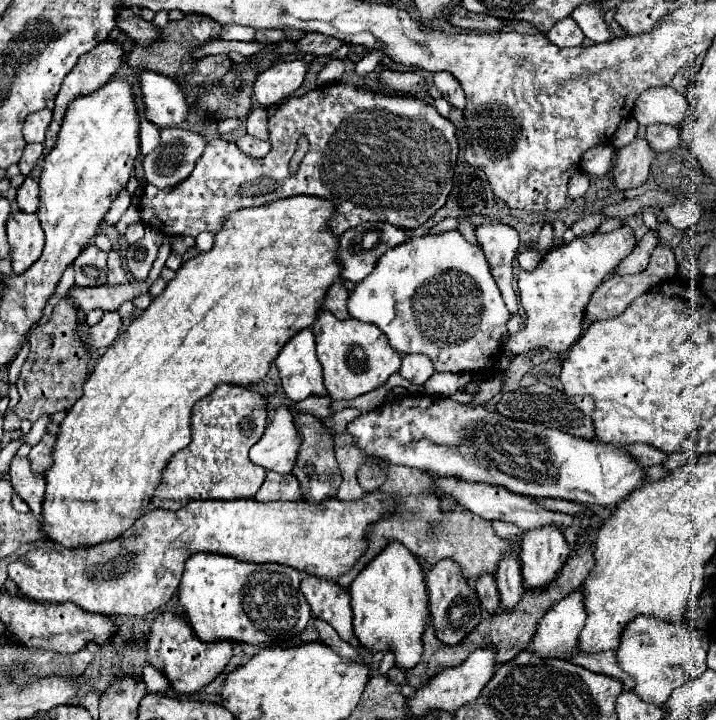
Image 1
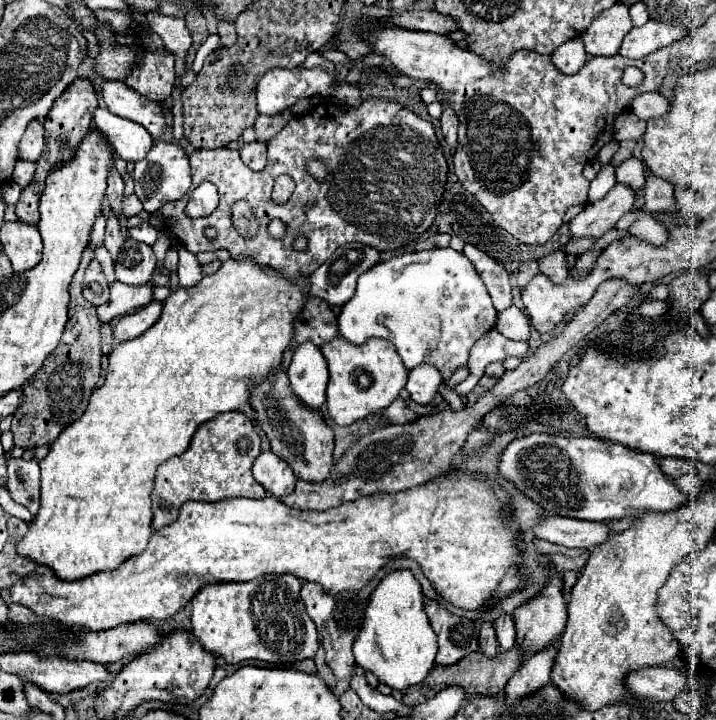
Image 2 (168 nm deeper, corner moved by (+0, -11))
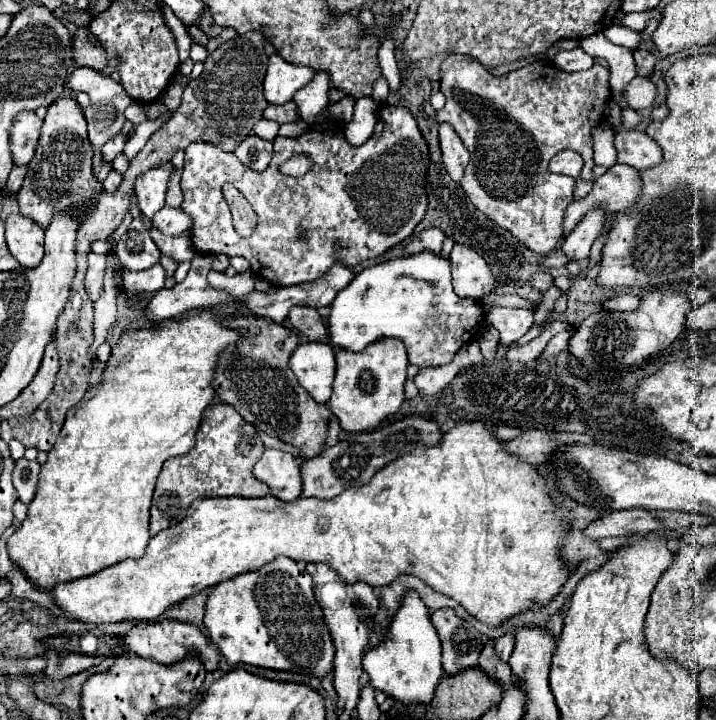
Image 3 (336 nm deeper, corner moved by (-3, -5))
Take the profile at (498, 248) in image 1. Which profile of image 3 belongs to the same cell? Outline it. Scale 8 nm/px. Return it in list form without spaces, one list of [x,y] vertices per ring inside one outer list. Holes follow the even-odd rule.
[[[454,244],[452,252],[452,284],[462,298],[484,298],[494,292],[496,278],[488,262],[472,248]]]

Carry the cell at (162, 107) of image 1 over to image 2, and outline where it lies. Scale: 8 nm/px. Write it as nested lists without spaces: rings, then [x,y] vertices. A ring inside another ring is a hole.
[[[105,80],[101,84],[101,96],[105,108],[111,114],[143,124],[155,140],[165,132],[167,124],[165,124],[165,114],[161,104],[153,104],[145,100],[145,96],[137,96],[137,92],[127,88],[123,82]]]

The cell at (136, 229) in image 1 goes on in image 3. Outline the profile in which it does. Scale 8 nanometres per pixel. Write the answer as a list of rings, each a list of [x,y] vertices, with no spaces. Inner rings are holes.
[[[162,208],[152,216],[152,226],[162,234],[188,234],[190,218],[180,208]]]

